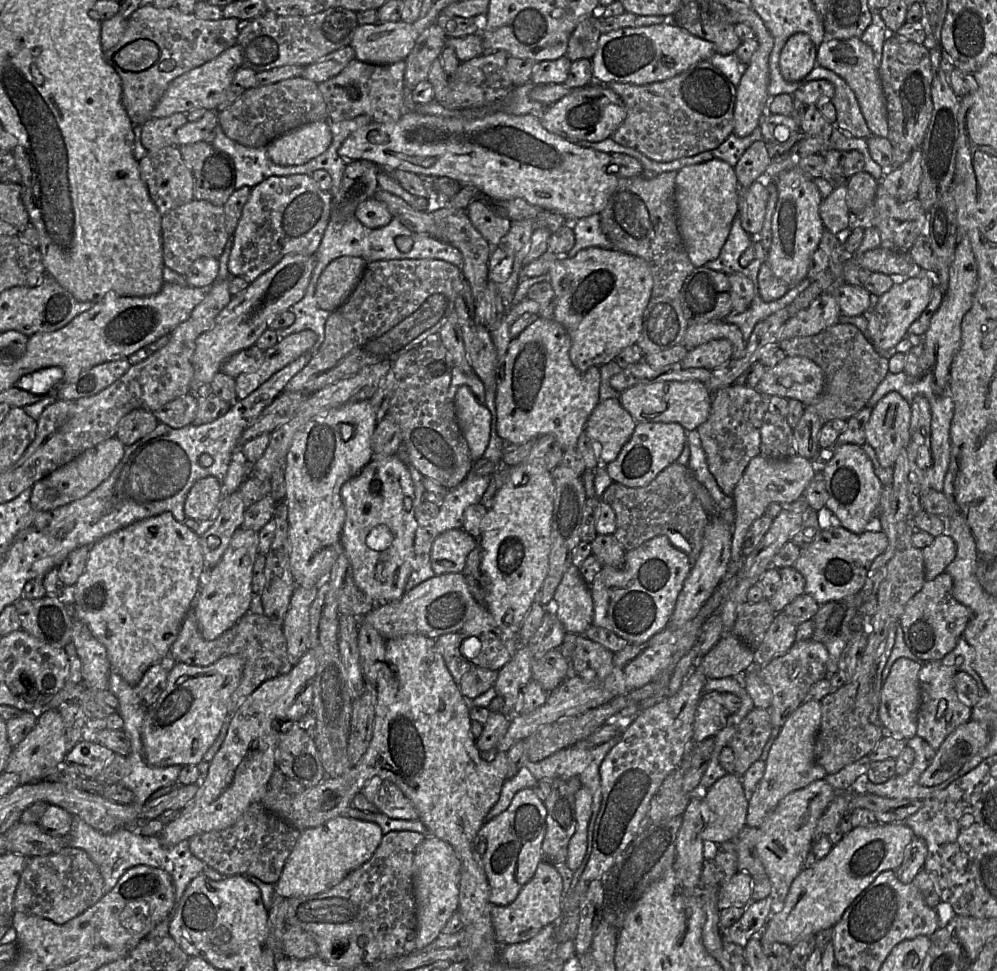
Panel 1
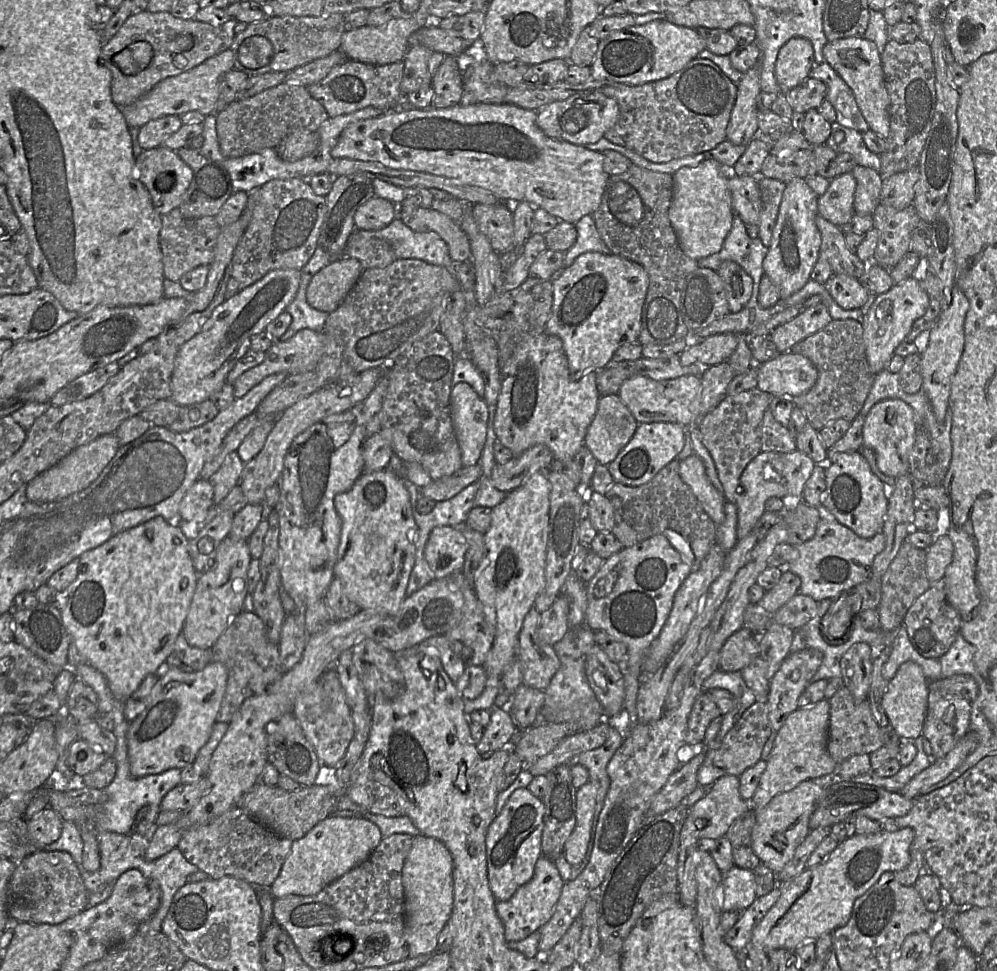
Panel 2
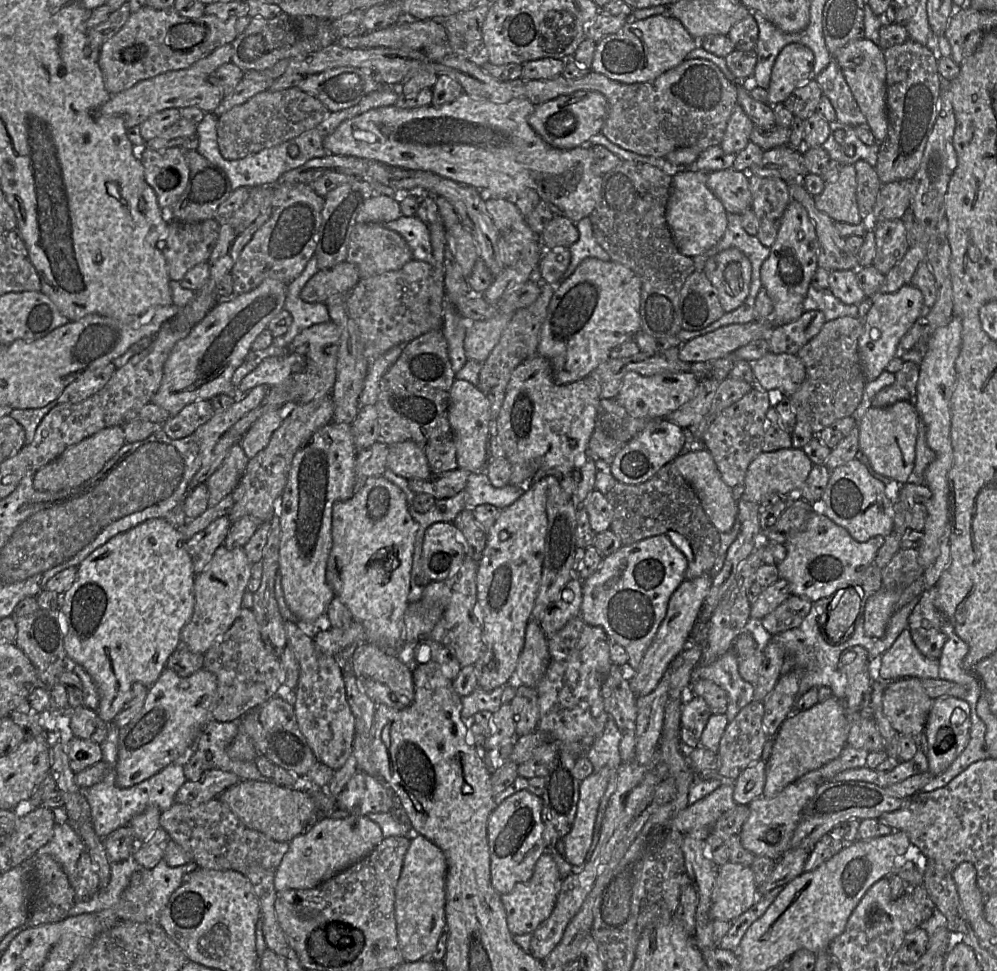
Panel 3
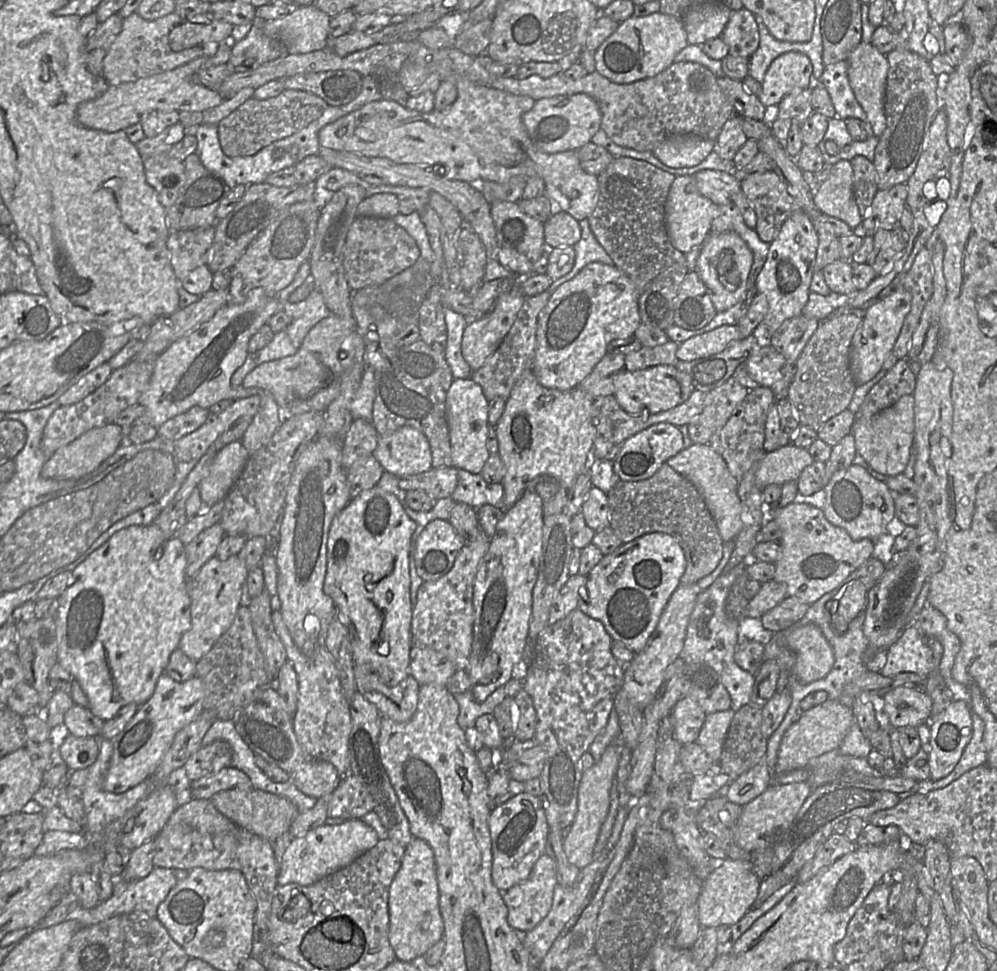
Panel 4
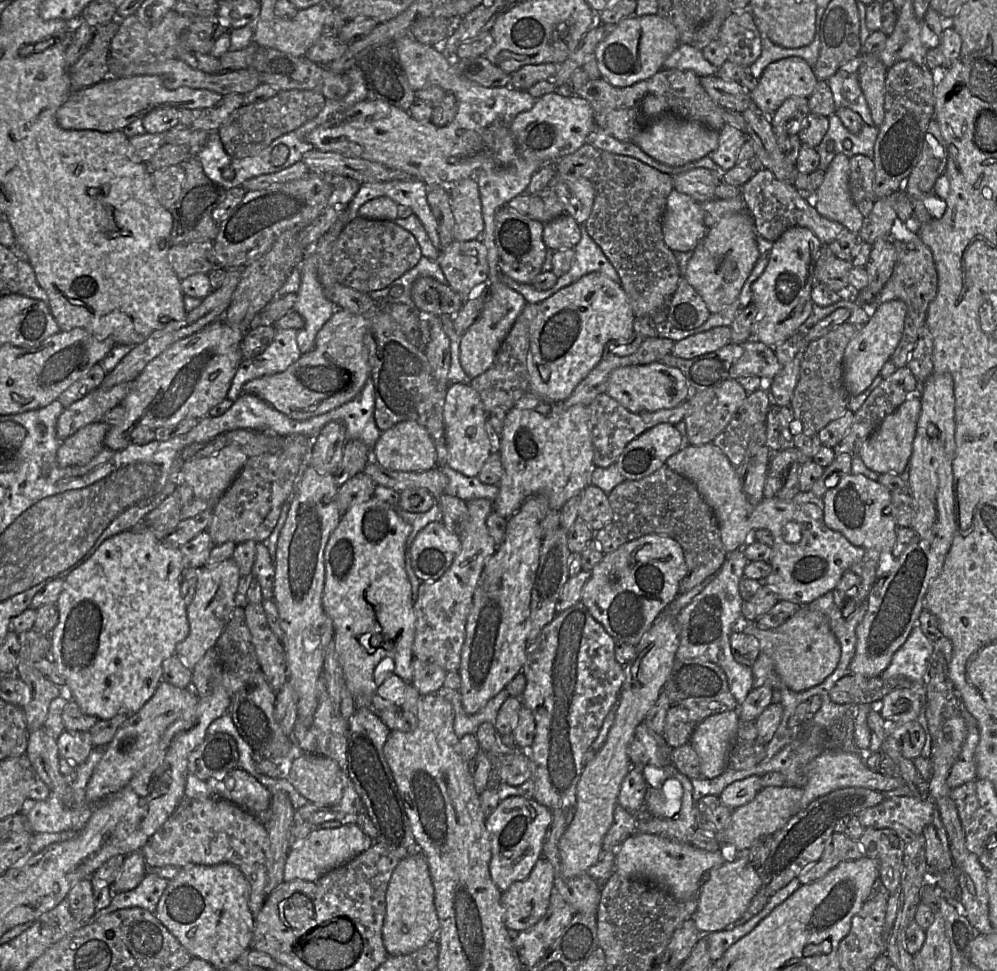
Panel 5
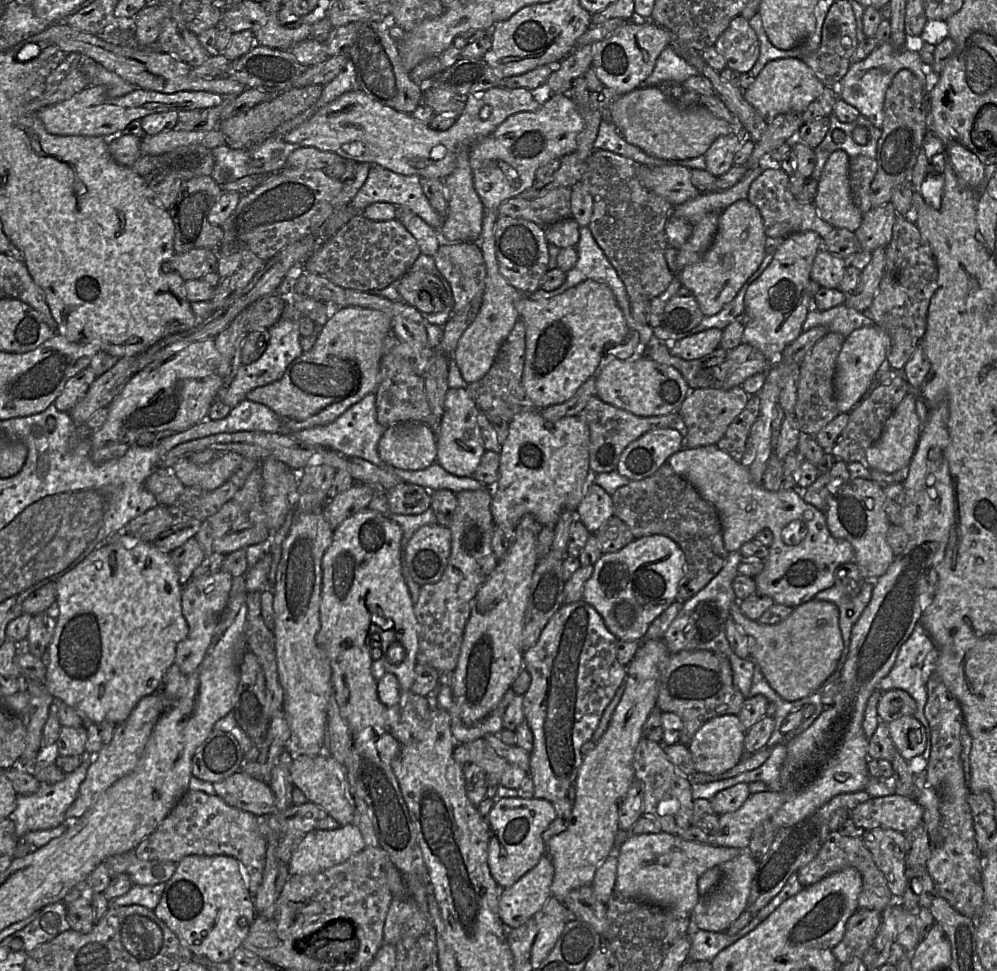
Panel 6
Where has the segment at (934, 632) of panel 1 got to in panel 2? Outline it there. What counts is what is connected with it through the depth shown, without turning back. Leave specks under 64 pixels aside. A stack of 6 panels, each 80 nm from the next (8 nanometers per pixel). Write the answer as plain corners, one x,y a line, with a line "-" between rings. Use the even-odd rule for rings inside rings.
944,577
921,594
907,611
903,623
914,649
925,658
939,659
944,655
960,632
961,616
949,603

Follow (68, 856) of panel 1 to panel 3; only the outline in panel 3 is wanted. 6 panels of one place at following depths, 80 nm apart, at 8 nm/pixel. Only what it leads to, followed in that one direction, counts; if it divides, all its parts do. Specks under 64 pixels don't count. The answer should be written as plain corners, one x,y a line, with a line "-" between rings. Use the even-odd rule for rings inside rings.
34,854
20,866
25,867
28,879
29,910
25,926
35,927
67,918
75,904
76,893
61,865
49,855

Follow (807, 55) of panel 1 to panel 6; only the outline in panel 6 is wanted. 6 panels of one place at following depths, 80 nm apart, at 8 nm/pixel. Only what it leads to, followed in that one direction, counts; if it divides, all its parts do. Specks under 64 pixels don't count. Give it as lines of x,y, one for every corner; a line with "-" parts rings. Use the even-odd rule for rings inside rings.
788,57
769,61
755,77
753,84
743,91
743,96
770,123
779,114
803,113
824,88
825,85
802,59

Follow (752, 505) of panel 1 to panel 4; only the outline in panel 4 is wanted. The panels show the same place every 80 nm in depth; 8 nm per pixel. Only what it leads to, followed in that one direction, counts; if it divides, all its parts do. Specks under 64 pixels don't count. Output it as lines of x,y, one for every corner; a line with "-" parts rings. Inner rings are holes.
790,443
765,454
755,473
755,485
764,490
770,484
782,486
797,481
803,469
813,462
807,449

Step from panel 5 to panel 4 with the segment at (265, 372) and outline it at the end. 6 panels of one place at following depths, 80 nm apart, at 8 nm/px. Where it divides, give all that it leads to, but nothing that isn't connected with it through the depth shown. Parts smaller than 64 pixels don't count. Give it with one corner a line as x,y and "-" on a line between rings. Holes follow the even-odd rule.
285,330
276,333
273,340
267,346
247,355
244,364
231,377
232,387
240,386
246,375
260,364
292,356
296,352
297,348
292,344

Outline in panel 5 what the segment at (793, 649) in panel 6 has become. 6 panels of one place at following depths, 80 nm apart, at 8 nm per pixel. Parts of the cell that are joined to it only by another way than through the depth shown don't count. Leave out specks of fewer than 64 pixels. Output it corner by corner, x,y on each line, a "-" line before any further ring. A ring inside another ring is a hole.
806,605
782,625
772,629
760,629
754,622
741,616
734,630
754,636
760,645
760,652
774,663
775,671
782,682
794,692
802,692
821,684
836,669
841,656
840,644
830,629
828,617

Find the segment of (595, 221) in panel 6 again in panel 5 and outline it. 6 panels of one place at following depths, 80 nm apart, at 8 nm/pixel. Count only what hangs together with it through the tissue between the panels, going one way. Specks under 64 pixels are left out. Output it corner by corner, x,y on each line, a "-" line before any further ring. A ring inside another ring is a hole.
602,151
598,168
590,181
596,195
592,212
585,222
587,232
616,269
635,318
651,315
667,305
681,279
675,253
665,244
663,237
663,215
668,196
674,189
673,176
634,157

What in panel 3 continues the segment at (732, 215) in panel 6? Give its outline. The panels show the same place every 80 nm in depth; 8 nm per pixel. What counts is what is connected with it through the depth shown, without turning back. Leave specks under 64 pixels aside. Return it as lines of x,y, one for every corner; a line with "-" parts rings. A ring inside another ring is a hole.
728,248
710,257
703,269
716,288
725,312
743,304
750,290
752,266
747,256
737,248

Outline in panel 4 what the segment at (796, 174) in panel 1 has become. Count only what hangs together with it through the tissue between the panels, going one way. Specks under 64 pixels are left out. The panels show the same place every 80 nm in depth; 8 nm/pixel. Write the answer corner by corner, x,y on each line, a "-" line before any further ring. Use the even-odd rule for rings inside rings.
802,209
794,212
783,223
779,234
770,243
766,262
756,279
758,293
764,294
769,303
769,310
763,320
766,338
775,333
786,320
802,315
815,272
818,244
818,234

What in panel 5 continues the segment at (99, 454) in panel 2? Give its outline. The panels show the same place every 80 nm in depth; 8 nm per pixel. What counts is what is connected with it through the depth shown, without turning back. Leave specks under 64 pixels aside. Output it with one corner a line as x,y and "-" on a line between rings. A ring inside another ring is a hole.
96,422
80,428
58,448
58,465
64,468
89,463
104,448
104,439
110,427
103,422

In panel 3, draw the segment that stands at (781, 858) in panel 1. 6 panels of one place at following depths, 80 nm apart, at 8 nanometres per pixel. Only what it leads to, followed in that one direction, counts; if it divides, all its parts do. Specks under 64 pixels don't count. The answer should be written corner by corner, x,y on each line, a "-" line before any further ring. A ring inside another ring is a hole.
795,781
773,797
761,795
751,801
747,805
750,813
741,831
742,846
755,856
779,860
791,849
790,842
799,824
802,810
814,797
817,788
811,781

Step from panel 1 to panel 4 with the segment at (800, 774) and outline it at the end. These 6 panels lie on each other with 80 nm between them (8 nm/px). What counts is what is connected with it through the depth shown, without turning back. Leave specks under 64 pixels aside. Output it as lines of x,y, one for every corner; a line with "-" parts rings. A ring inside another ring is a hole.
827,699
824,703
814,705
809,710
804,711
800,718
788,728
782,738
777,761
772,770
773,775
796,769
805,769
812,759
838,750
853,723
852,709
839,700

